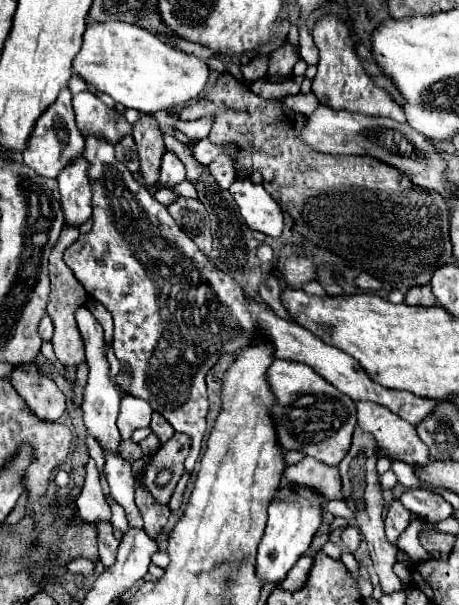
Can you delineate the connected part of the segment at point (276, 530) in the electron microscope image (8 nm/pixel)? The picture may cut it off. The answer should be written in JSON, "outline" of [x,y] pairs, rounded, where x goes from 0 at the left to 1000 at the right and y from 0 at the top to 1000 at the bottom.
{"outline":[[[647,818],[630,831],[590,831],[586,835],[586,858],[569,898],[560,904],[560,927],[556,927],[556,950],[577,964],[612,964],[630,940],[647,931],[647,924],[673,907],[686,878],[699,868],[704,841],[695,835],[673,835],[656,828]]]}

